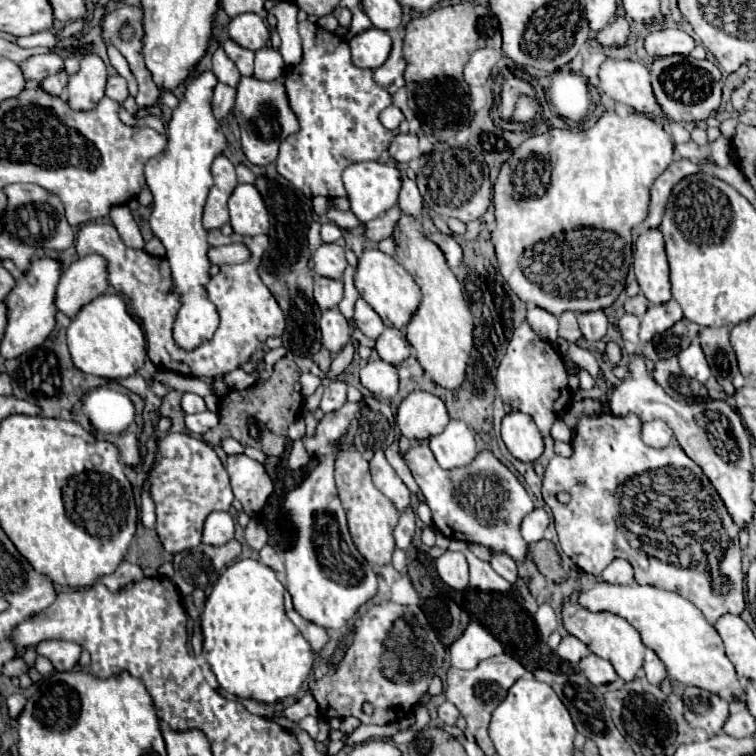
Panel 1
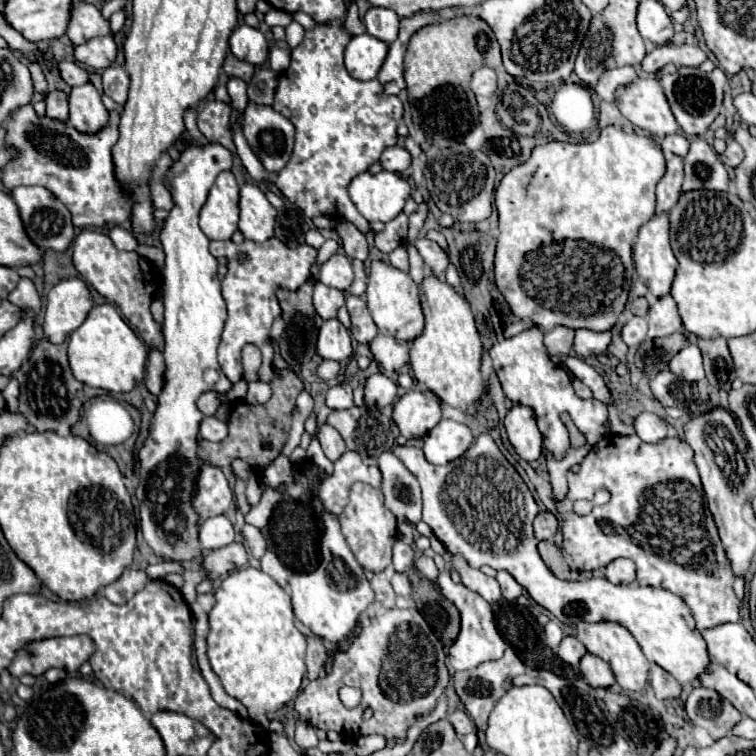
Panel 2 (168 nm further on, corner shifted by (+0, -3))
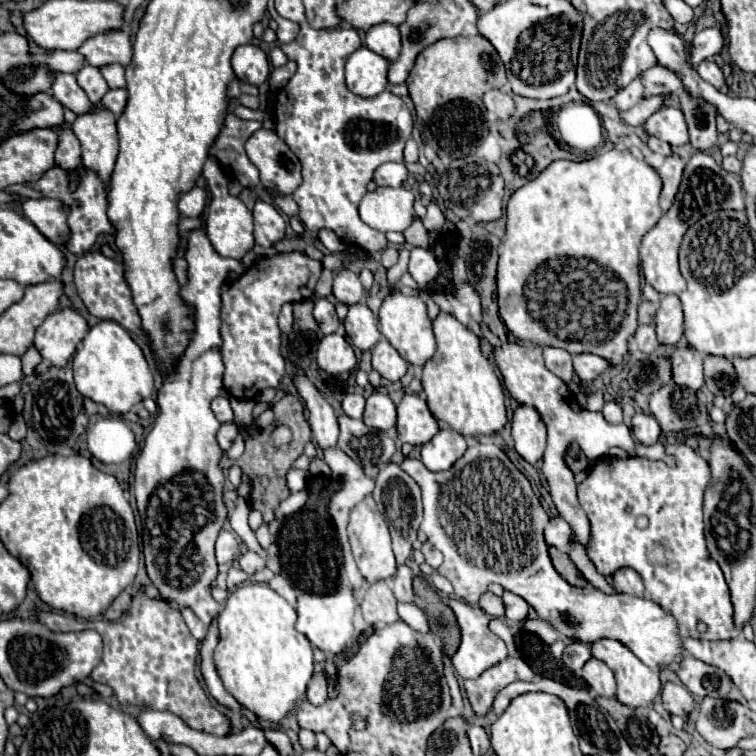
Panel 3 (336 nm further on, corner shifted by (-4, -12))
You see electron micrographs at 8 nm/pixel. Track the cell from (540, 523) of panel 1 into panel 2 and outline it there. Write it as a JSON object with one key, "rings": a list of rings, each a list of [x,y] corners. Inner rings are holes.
{"rings":[[[541,511],[535,521],[533,521],[533,531],[535,531],[535,539],[543,541],[543,539],[551,539],[557,533],[557,525],[559,521],[555,519],[553,513],[549,511]]]}

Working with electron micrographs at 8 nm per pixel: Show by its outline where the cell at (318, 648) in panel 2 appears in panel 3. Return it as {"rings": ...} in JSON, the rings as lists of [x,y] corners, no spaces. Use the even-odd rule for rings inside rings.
{"rings":[[[323,672],[315,674],[307,686],[307,700],[315,706],[321,706],[327,700],[327,678]]]}

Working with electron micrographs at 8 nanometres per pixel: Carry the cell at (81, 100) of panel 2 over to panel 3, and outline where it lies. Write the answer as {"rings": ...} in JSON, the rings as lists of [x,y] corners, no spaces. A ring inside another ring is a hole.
{"rings":[[[93,110],[89,114],[77,116],[73,132],[83,148],[83,166],[85,170],[95,172],[109,188],[113,174],[115,156],[119,150],[115,116],[109,110]]]}

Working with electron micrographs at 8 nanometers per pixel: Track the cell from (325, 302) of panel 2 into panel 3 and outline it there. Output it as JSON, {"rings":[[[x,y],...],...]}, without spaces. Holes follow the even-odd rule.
{"rings":[[[321,298],[321,300],[315,300],[315,310],[313,310],[313,316],[321,328],[323,334],[333,334],[337,332],[339,328],[339,318],[335,314],[335,306],[327,300],[327,298]]]}

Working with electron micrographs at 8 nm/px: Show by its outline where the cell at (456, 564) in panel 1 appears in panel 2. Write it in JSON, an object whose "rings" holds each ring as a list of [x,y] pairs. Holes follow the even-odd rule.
{"rings":[[[449,571],[439,573],[437,579],[441,593],[455,603],[455,607],[461,613],[461,633],[457,637],[457,641],[451,645],[449,649],[449,661],[453,665],[455,671],[465,671],[465,669],[475,669],[477,665],[481,665],[483,661],[491,661],[491,659],[501,659],[503,651],[507,649],[507,643],[501,639],[497,627],[495,627],[495,619],[493,619],[493,609],[491,605],[477,593],[473,593],[471,589],[467,589],[463,583],[455,583],[449,575]]]}

